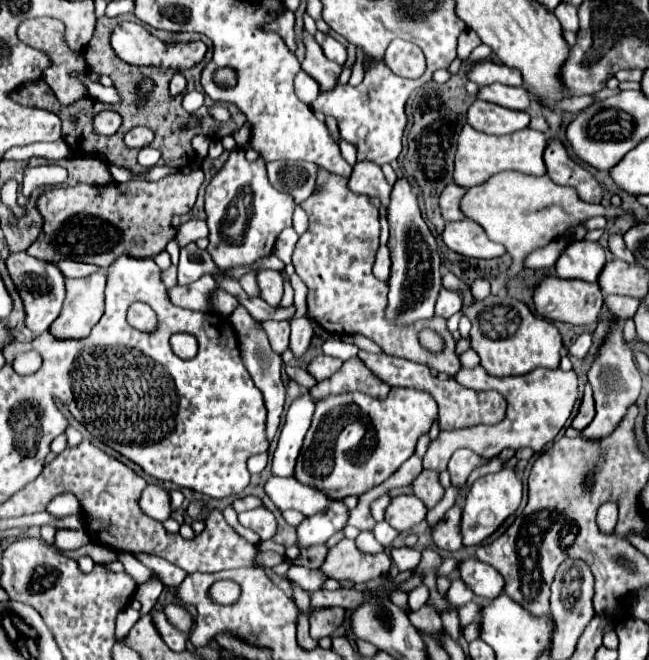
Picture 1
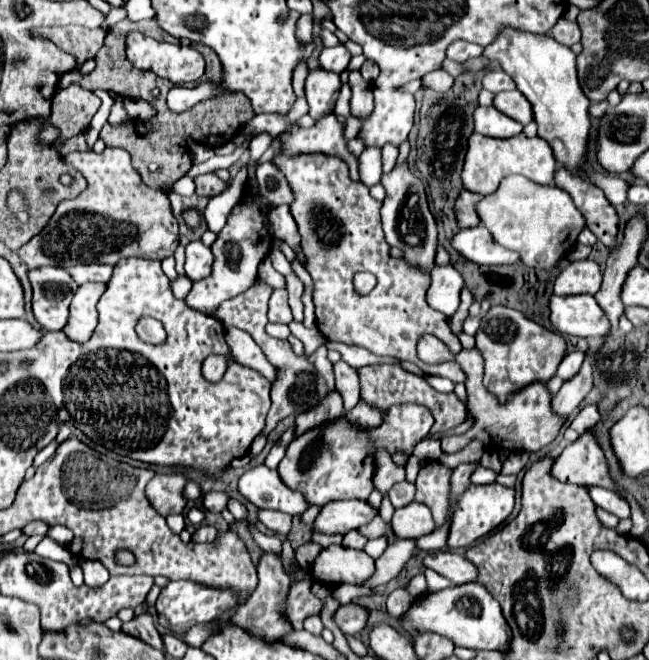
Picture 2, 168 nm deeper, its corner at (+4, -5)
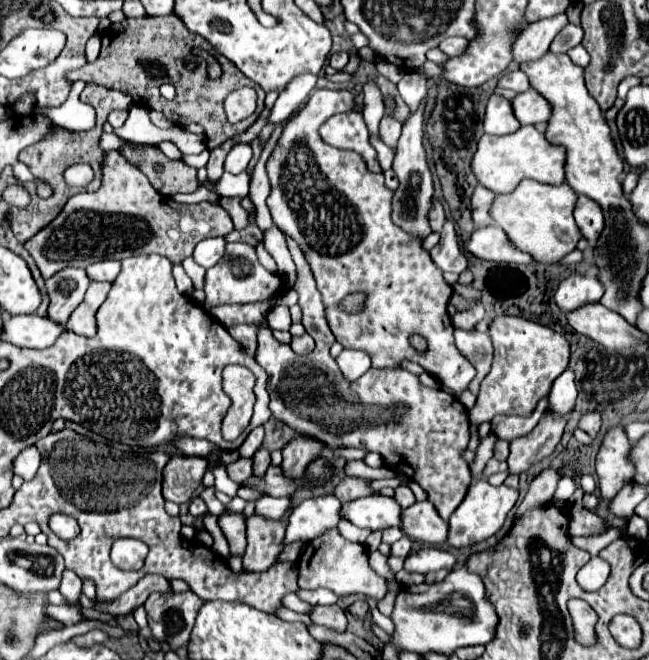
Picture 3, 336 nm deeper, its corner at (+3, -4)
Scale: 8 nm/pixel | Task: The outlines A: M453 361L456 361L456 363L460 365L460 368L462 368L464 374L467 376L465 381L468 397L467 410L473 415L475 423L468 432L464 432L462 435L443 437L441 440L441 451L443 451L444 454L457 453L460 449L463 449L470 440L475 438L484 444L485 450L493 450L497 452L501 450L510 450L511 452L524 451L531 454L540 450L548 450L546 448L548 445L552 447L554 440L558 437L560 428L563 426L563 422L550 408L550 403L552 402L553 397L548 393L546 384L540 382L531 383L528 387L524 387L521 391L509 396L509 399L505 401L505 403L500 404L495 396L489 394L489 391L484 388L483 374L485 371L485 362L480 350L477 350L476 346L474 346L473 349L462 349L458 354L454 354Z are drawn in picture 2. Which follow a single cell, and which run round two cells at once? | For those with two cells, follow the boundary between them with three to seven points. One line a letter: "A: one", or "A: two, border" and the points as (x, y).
A: one

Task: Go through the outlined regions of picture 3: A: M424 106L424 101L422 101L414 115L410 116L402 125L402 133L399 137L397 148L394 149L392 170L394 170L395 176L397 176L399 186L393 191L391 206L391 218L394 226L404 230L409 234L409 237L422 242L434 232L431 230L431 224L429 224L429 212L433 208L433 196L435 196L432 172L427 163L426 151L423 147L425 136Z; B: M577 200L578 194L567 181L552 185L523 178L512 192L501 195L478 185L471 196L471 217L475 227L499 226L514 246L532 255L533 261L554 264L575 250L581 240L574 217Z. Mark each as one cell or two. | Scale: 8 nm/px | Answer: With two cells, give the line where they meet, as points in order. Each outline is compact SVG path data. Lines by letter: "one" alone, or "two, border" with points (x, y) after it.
A: one
B: two, border (496, 195), (492, 199), (488, 210), (493, 223)

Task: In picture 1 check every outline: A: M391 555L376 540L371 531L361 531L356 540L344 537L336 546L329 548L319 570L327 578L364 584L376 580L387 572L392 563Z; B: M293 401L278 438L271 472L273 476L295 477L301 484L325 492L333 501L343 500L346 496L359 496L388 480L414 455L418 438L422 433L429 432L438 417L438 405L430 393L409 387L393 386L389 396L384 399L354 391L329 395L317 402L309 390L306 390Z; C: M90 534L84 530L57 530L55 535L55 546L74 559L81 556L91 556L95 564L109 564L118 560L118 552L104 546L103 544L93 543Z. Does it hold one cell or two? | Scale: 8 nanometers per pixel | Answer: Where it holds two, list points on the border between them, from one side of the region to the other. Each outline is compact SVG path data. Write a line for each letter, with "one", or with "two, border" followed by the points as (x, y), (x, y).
A: two, border (355, 540), (354, 543), (364, 552), (376, 553), (384, 551)
B: two, border (316, 402), (296, 459), (294, 476)
C: two, border (90, 541), (74, 550), (62, 550)

